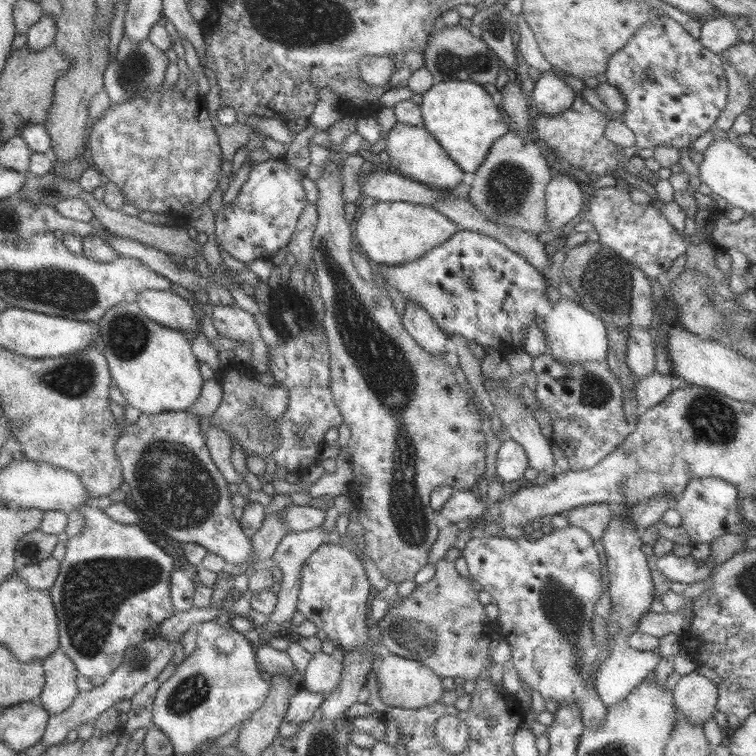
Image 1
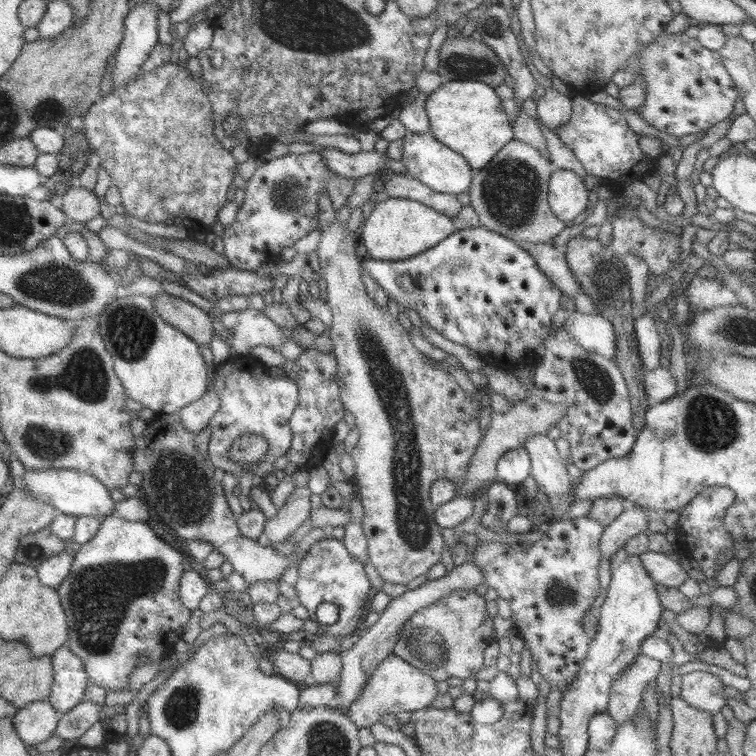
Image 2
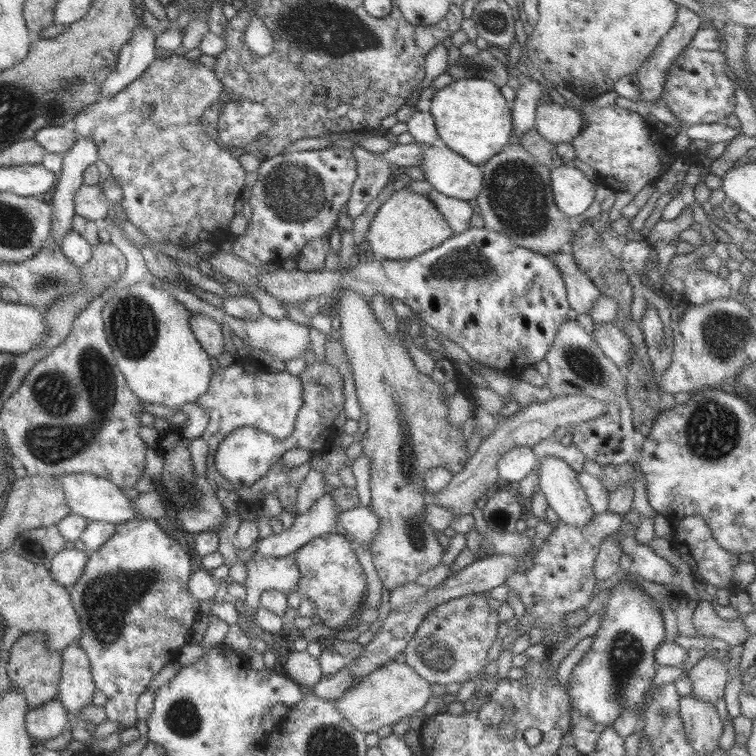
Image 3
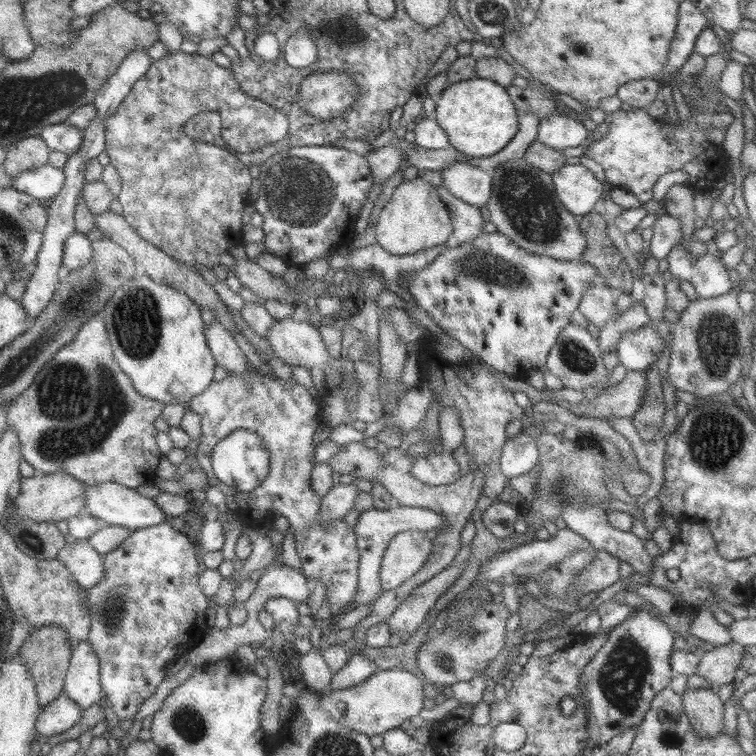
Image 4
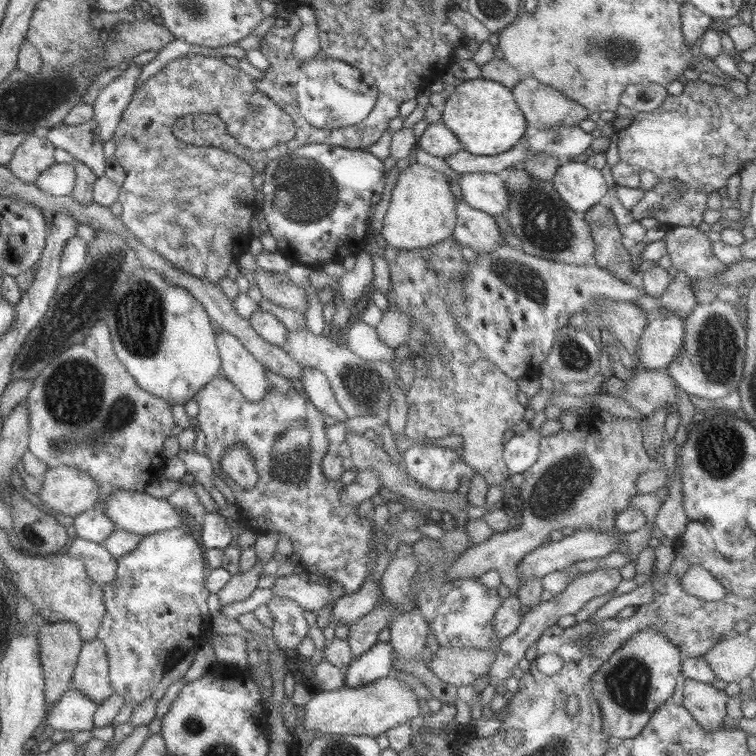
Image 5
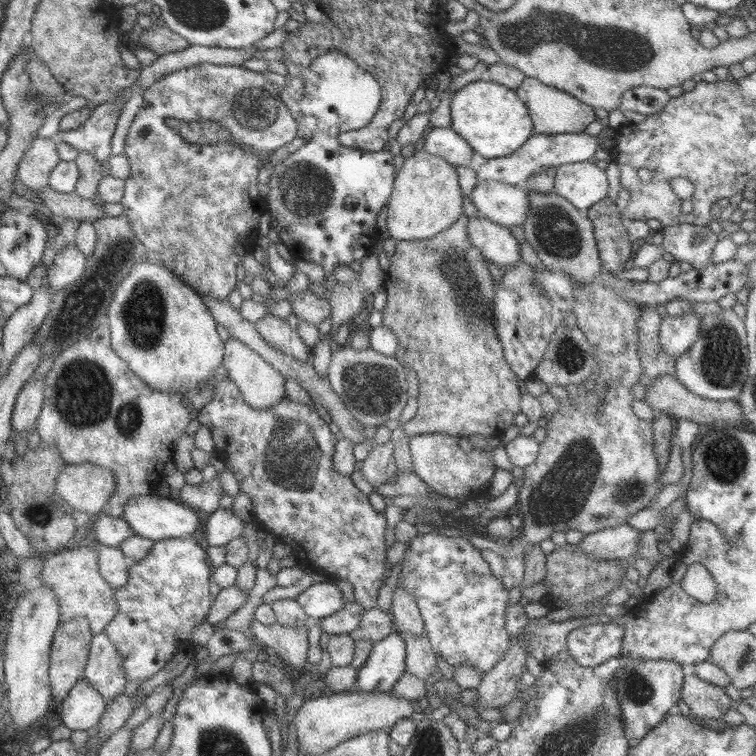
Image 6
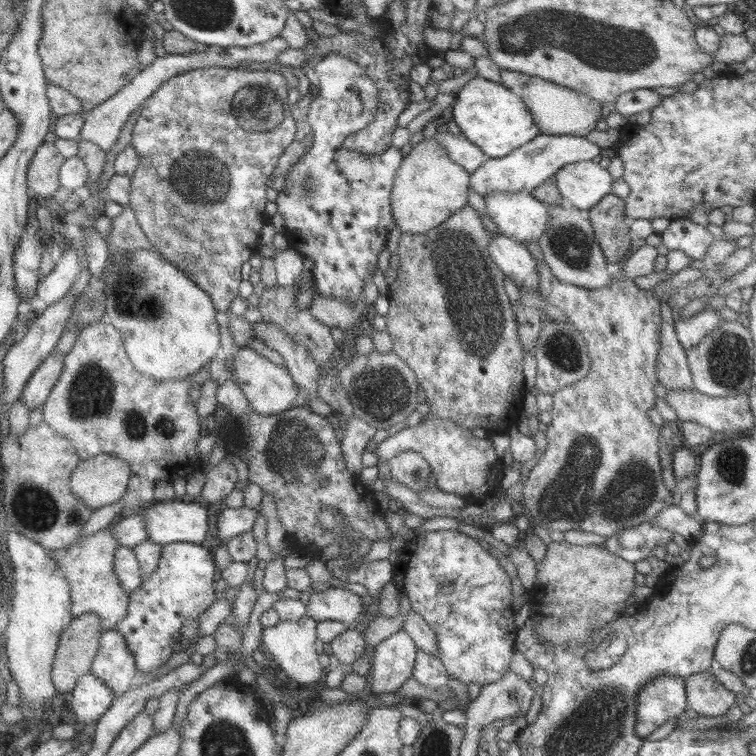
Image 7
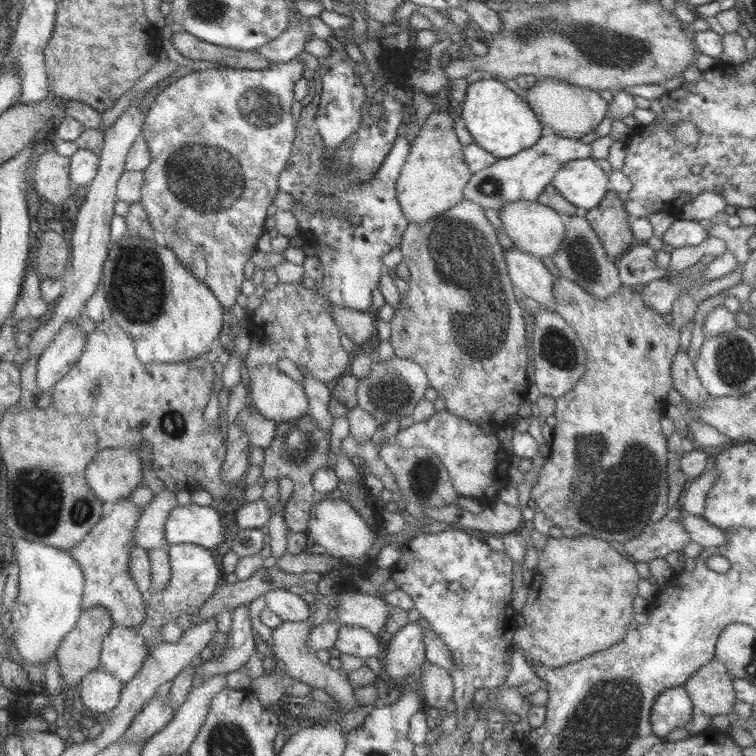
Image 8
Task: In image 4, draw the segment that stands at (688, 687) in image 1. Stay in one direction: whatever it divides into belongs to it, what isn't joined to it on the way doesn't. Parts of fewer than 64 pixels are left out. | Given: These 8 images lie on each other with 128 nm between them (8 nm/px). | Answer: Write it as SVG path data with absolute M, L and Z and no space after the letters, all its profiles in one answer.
M735 642L711 647L700 656L695 674L709 682L712 687L710 689L717 689L722 684L733 682L735 670L741 668L744 652L743 646Z

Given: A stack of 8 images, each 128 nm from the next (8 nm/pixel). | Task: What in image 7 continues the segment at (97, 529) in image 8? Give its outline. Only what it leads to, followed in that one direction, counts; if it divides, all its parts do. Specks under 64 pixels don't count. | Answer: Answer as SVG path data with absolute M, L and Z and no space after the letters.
M118 517L112 520L105 529L92 534L85 534L71 543L62 558L56 561L56 570L67 580L69 596L71 596L71 616L85 613L95 614L99 618L101 628L113 629L127 613L128 593L119 586L115 572L112 571L112 557L119 548L117 540L111 534L111 525L117 523Z

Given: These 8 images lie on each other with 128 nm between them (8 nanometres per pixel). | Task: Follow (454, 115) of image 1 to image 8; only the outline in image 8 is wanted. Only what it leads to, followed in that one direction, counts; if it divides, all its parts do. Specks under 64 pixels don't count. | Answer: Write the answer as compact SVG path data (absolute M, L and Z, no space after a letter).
M490 77L468 84L463 104L453 109L471 134L472 142L496 159L513 156L535 144L540 137L542 126L526 100Z

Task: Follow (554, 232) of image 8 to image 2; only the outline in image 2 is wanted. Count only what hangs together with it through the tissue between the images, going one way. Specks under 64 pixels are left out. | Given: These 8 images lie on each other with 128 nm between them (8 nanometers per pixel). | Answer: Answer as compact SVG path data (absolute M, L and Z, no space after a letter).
M429 131L423 134L405 132L402 139L399 160L405 166L403 174L406 177L413 178L438 193L456 196L469 190L474 172L457 152L443 146Z

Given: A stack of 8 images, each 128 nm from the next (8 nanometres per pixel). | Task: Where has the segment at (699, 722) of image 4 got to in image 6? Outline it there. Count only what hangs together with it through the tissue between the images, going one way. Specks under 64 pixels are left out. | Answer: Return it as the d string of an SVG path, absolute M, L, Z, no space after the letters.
M695 674L683 677L679 697L691 714L701 720L719 719L732 705L723 688L701 680Z

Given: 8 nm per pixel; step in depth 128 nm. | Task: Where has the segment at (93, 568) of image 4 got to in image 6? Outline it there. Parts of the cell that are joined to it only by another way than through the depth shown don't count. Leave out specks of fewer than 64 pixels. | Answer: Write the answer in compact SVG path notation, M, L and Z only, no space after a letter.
M92 542L87 548L95 552L99 576L113 589L123 586L127 581L127 570L131 562L123 557L116 547L106 547Z

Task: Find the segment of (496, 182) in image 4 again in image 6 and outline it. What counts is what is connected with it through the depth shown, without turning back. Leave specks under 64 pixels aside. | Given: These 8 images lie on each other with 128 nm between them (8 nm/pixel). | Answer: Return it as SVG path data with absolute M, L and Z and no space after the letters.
M527 191L527 202L528 214L522 223L523 236L541 260L541 267L559 271L575 281L583 281L583 284L590 284L603 268L592 235L592 223L586 218L586 212L552 192L541 194Z

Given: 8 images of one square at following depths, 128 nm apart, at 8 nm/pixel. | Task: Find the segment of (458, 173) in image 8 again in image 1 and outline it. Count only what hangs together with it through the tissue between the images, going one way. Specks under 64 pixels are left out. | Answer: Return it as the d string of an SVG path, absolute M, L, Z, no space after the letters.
M399 201L376 202L367 208L359 209L354 221L353 238L361 248L364 258L387 266L417 260L430 248L443 244L458 231L453 222L433 208Z

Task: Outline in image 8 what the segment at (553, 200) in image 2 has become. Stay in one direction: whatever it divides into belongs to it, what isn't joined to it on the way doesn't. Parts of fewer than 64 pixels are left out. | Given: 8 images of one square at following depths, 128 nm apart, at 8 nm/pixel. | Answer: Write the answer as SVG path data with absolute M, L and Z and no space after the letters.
M593 158L569 160L551 179L551 186L581 213L595 208L607 192L607 173Z

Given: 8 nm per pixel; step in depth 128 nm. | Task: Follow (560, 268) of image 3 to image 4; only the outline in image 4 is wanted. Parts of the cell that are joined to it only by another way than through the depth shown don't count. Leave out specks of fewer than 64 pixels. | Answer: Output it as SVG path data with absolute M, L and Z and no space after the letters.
M595 282L589 285L587 291L583 291L583 295L579 297L577 312L580 312L587 322L591 322L599 329L603 323L621 314L615 306L617 294L612 288Z

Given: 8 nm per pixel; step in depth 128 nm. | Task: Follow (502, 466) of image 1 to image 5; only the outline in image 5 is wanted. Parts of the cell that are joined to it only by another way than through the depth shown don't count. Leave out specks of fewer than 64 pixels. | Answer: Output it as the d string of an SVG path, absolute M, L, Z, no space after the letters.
M529 428L504 442L502 460L508 475L522 474L533 465L538 456L539 440L538 430Z

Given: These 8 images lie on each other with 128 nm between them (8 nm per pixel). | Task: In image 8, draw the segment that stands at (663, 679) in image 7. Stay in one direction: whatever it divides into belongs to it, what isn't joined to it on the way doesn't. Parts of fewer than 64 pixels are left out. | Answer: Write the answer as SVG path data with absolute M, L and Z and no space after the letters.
M685 686L663 690L652 701L649 711L651 734L661 738L669 734L673 728L685 726L687 721L691 720L692 710Z

